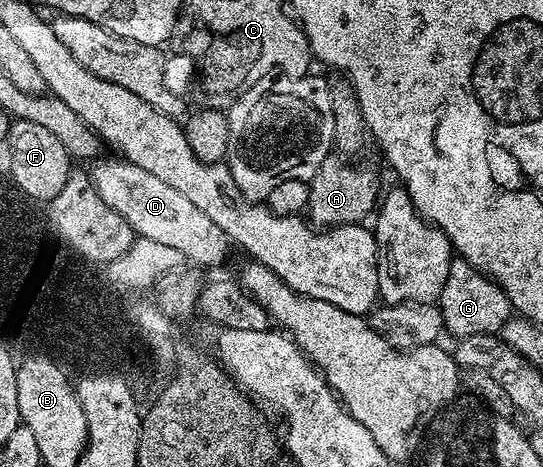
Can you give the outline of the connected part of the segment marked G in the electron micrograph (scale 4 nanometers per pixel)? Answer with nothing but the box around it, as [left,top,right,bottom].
[438,259,514,339]

